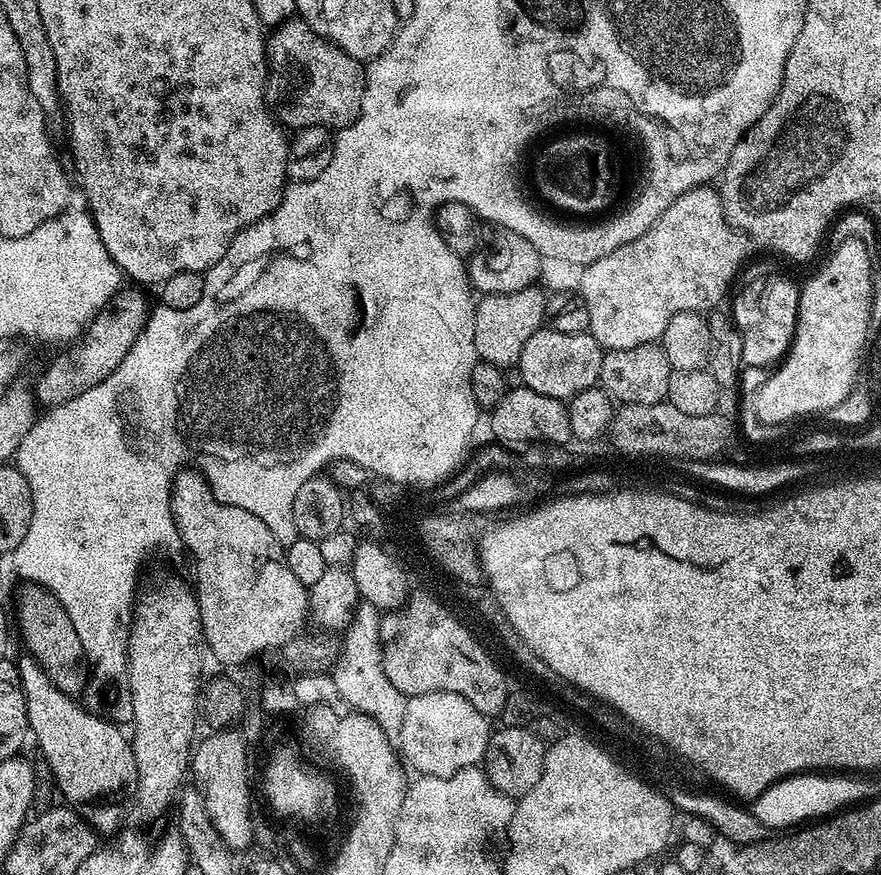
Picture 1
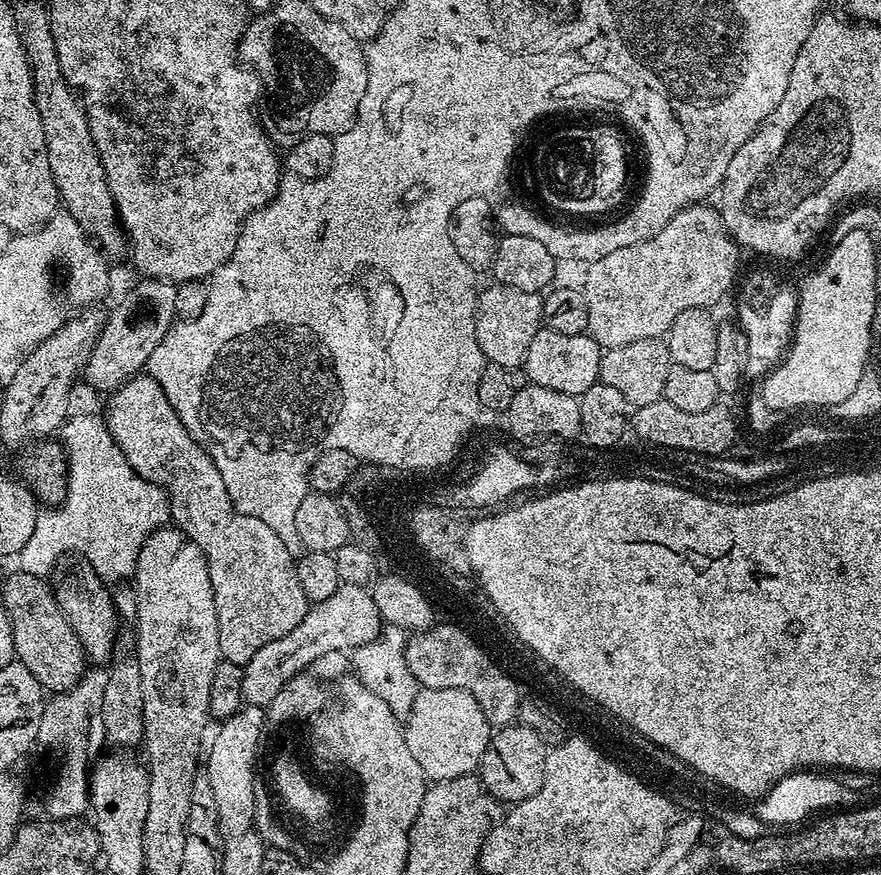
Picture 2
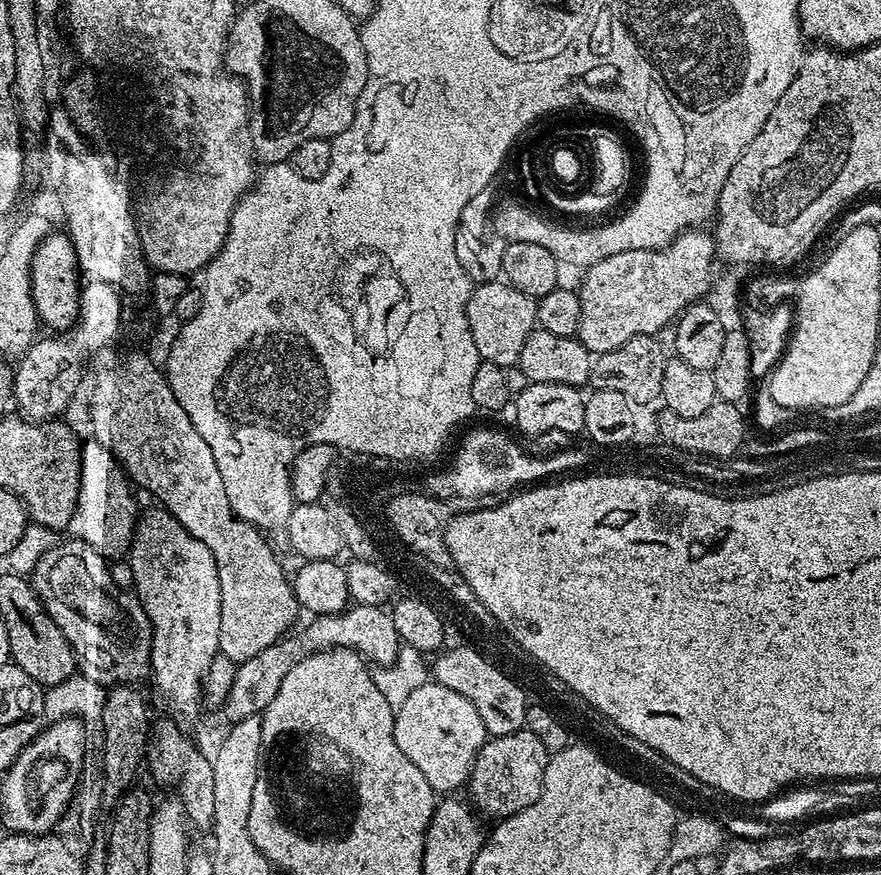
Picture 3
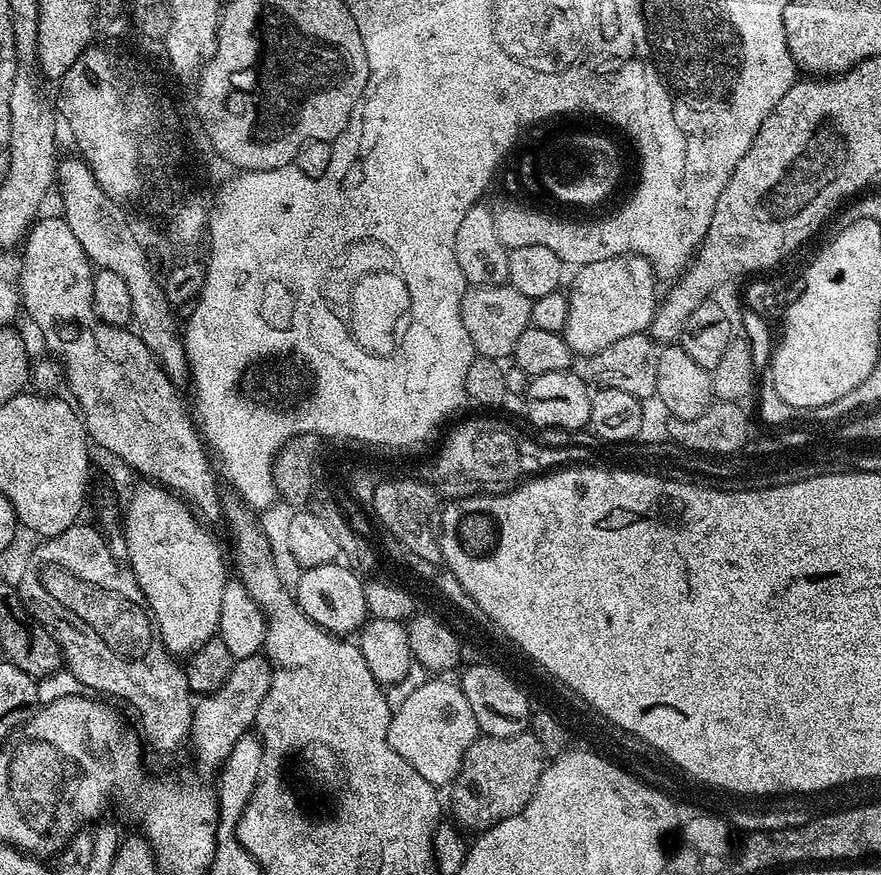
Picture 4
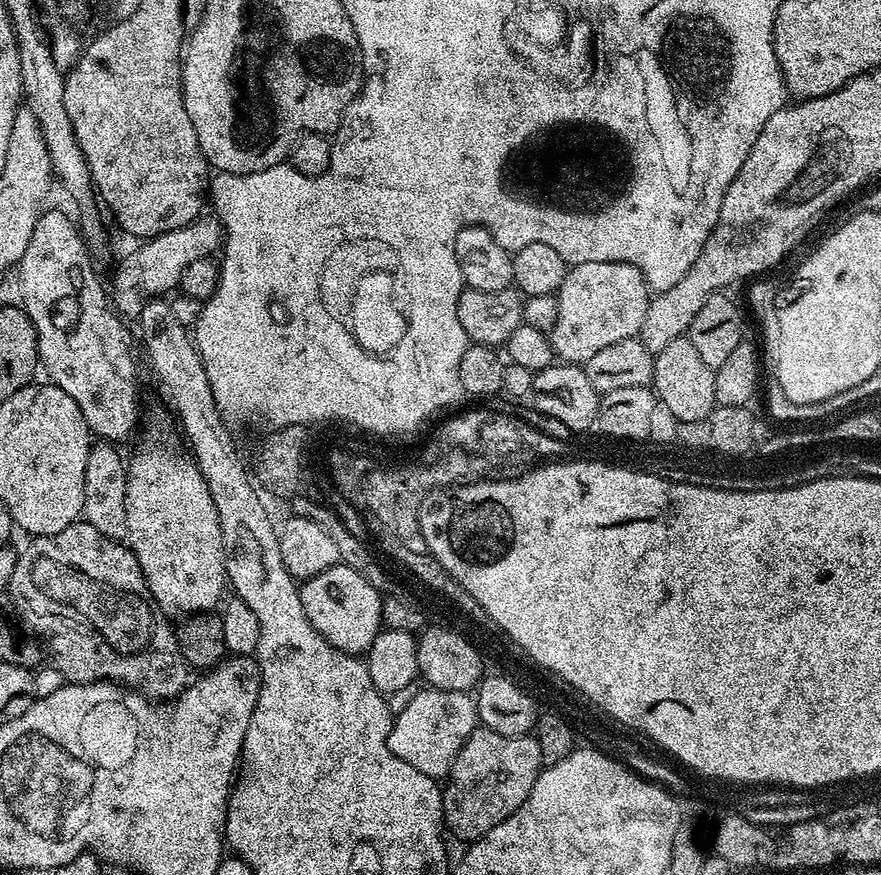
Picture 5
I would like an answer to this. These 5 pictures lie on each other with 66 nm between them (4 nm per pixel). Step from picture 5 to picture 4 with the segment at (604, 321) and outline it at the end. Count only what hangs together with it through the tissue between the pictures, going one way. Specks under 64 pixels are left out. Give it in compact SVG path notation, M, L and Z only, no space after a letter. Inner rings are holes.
M615 256L602 258L602 262L590 262L579 265L576 277L572 280L572 289L566 295L570 302L570 315L566 318L566 326L562 333L564 341L577 357L587 358L598 354L598 350L606 350L618 338L626 338L626 334L647 332L656 313L658 277L652 271L652 263L641 256Z

